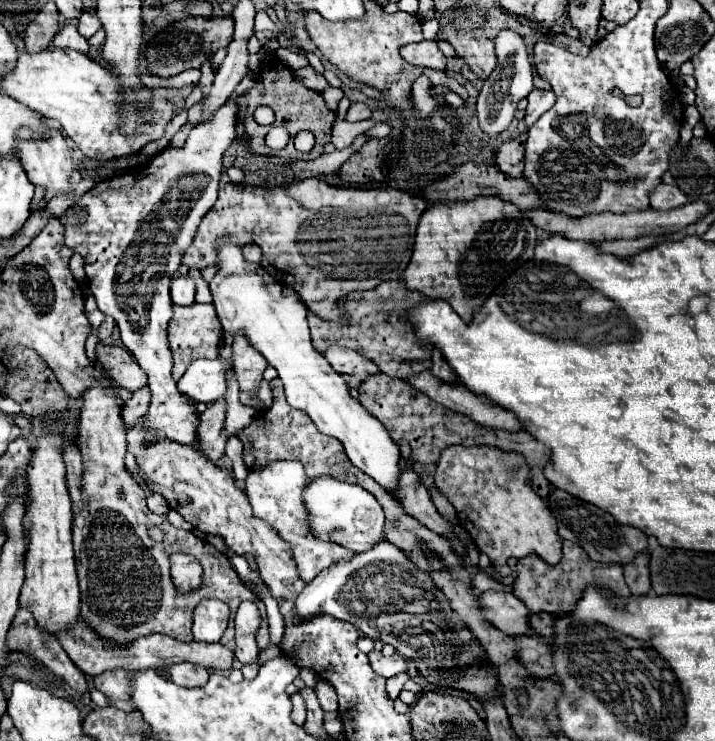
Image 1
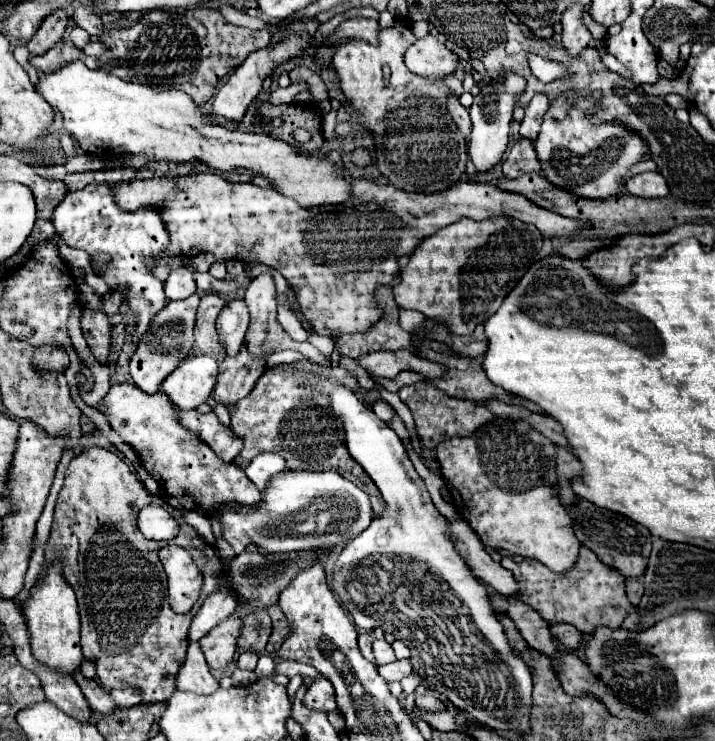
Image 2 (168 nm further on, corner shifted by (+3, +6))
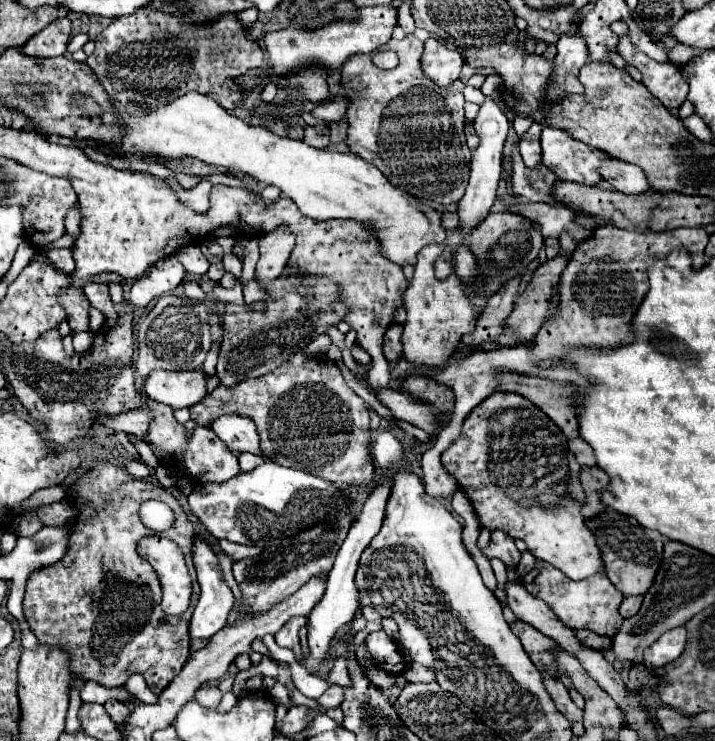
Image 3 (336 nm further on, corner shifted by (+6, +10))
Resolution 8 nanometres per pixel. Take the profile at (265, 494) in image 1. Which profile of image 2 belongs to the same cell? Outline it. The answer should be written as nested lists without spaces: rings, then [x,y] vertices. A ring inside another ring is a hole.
[[[260,453],[252,459],[252,463],[244,469],[246,477],[260,489],[260,493],[266,493],[266,487],[270,479],[276,473],[286,471],[286,461],[278,453]]]

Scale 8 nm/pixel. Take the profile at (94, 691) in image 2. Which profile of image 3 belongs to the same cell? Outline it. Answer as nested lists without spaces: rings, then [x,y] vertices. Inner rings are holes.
[[[113,701],[113,703],[105,703],[105,709],[107,713],[111,715],[111,719],[117,723],[117,725],[123,725],[129,715],[131,715],[131,707],[127,707],[125,703],[119,703],[119,701]]]

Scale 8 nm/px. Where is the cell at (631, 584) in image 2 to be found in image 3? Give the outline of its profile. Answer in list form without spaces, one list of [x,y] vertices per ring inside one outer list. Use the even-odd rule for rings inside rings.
[[[629,597],[629,599],[625,599],[623,603],[621,603],[621,615],[627,619],[627,617],[633,617],[639,609],[641,609],[641,601],[643,599],[639,599],[639,597]]]

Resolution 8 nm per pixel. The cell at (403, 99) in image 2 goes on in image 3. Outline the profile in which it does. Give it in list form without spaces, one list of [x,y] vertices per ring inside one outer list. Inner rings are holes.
[[[407,35],[401,41],[389,41],[385,45],[399,53],[399,67],[385,71],[377,69],[371,63],[371,53],[367,55],[353,55],[341,67],[343,87],[349,91],[349,109],[347,109],[347,145],[349,151],[373,163],[395,187],[409,191],[413,197],[433,201],[437,205],[451,205],[457,203],[467,187],[469,181],[469,163],[471,151],[465,143],[465,115],[463,115],[463,83],[453,83],[449,89],[441,89],[435,85],[423,71],[421,71],[421,55],[423,43],[415,35]]]

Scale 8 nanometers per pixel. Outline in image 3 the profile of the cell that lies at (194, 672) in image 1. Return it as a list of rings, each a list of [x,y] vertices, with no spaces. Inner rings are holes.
[[[203,685],[197,695],[195,695],[195,701],[207,709],[215,709],[219,703],[221,703],[221,697],[223,693],[219,691],[219,687],[215,685]]]

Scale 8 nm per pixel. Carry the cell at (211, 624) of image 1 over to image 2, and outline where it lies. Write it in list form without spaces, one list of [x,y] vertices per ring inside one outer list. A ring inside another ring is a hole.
[[[212,593],[202,607],[198,609],[196,617],[192,619],[190,625],[190,641],[198,641],[204,637],[212,627],[216,627],[220,621],[228,619],[236,609],[236,599],[232,593]]]

